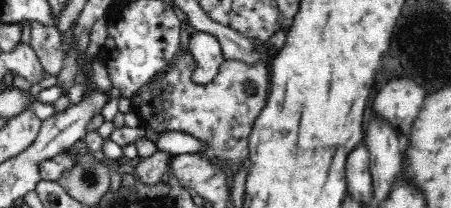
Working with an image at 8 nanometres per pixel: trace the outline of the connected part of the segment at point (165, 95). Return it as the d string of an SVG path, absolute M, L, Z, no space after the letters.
M179 46L178 53L168 65L132 98L133 112L139 115L141 127L148 125L159 138L170 131L184 132L200 140L205 149L198 155L220 167L231 185L239 170L251 162L249 137L256 118L268 102L271 72L262 60L248 64L239 58L224 59L212 82L202 86L190 80L196 67L196 59L189 49L183 50Z

